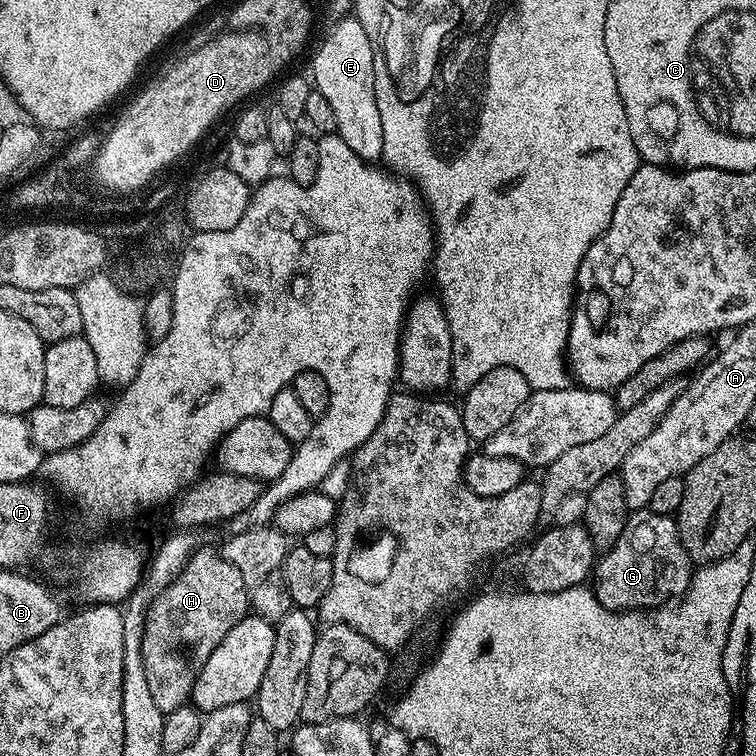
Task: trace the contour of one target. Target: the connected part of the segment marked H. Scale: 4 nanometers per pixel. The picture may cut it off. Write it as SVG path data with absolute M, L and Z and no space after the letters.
M208 547L197 548L174 582L154 598L145 613L142 666L146 666L150 695L164 713L191 701L194 682L206 666L206 658L250 612L250 589L242 582L242 574L217 549L215 552Z

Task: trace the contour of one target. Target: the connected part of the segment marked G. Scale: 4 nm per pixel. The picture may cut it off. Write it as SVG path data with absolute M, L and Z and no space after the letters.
M636 510L628 516L618 542L595 561L594 591L598 602L605 604L609 612L648 610L657 603L660 592L669 592L672 598L683 596L693 571L694 565L682 546L675 519Z

